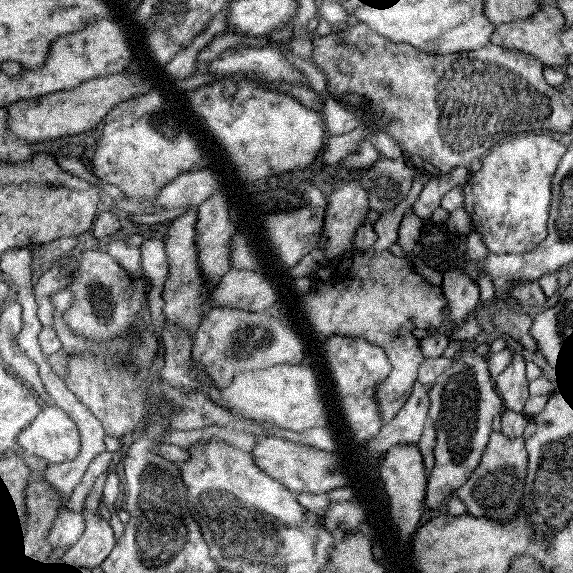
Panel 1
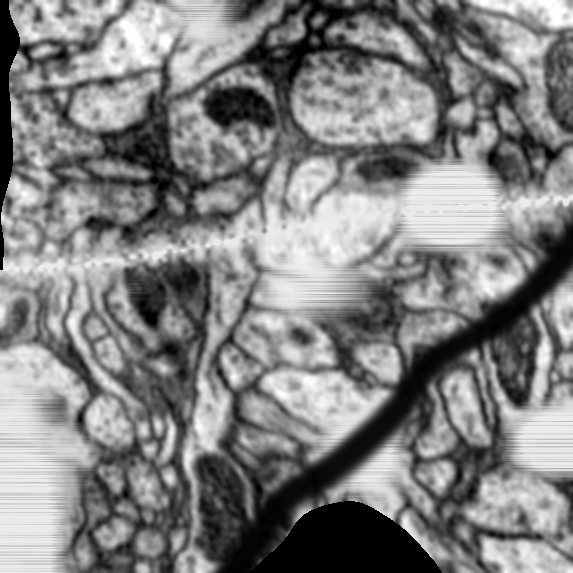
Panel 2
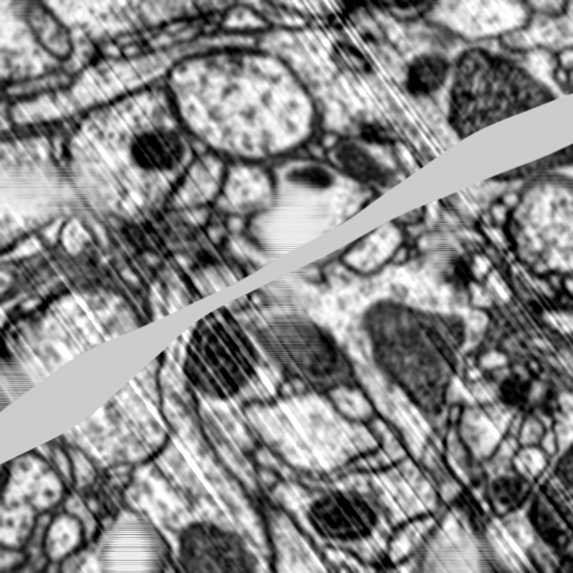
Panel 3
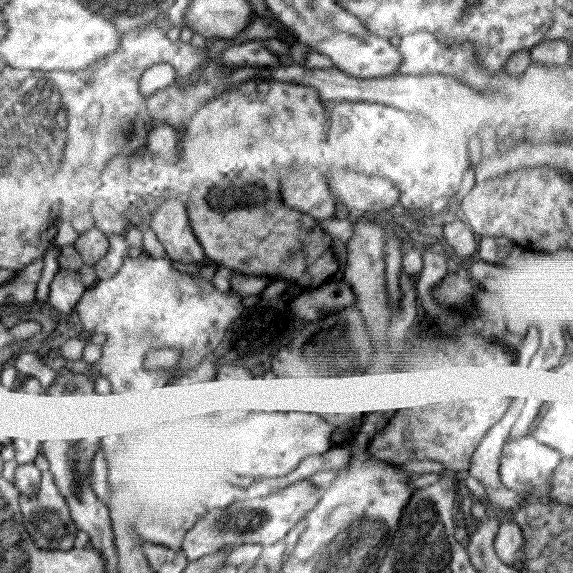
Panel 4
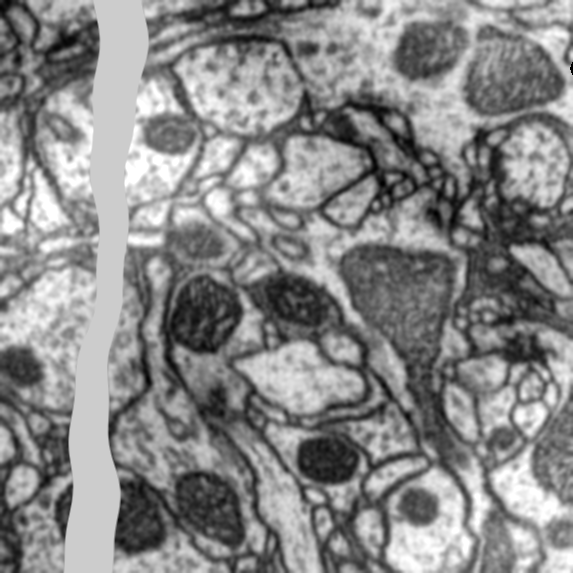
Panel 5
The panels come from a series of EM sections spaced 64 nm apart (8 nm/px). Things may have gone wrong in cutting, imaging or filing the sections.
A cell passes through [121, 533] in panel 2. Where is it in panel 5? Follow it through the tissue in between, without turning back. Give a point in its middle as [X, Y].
[24, 480]

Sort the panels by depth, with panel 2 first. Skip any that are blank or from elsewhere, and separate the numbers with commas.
2, 1, 4, 3, 5

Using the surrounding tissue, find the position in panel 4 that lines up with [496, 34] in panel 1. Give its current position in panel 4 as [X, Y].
[6, 57]

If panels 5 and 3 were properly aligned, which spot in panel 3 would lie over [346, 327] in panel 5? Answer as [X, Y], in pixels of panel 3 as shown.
[365, 383]

